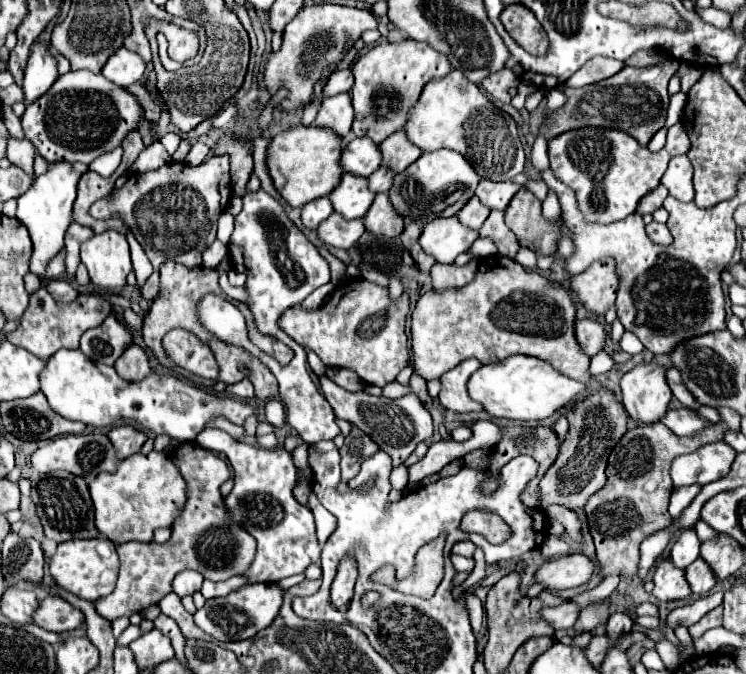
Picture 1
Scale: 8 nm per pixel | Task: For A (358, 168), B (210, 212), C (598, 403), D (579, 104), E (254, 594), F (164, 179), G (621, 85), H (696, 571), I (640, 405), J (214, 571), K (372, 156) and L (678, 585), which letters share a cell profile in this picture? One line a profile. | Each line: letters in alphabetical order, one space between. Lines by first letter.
A K
B F
C
D G
E
H
I
J
L

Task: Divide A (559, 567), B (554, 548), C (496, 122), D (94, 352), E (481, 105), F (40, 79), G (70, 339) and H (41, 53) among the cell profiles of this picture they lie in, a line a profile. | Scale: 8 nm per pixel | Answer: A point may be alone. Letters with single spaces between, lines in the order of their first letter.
A
B
C E
D
F H
G

